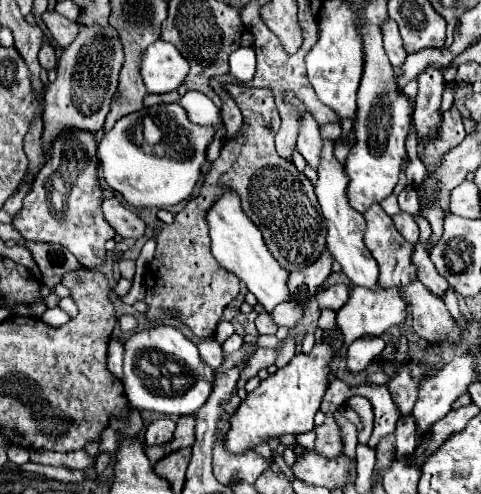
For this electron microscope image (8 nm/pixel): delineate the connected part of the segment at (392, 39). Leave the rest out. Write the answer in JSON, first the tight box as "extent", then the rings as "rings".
{"extent":[382,18,406,66],"rings":[[[392,18],[384,20],[384,28],[382,30],[382,36],[384,36],[384,52],[388,54],[390,62],[394,66],[402,66],[404,60],[406,60],[406,52],[402,48],[402,38],[398,34],[398,26]]]}

